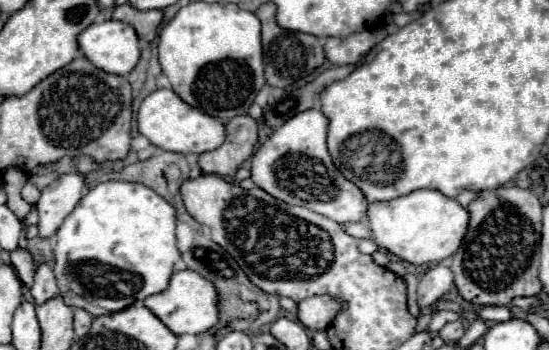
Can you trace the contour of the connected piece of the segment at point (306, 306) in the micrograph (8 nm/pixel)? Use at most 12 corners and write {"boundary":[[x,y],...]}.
{"boundary":[[333,295],[299,303],[299,321],[309,329],[327,329],[347,309]]}

